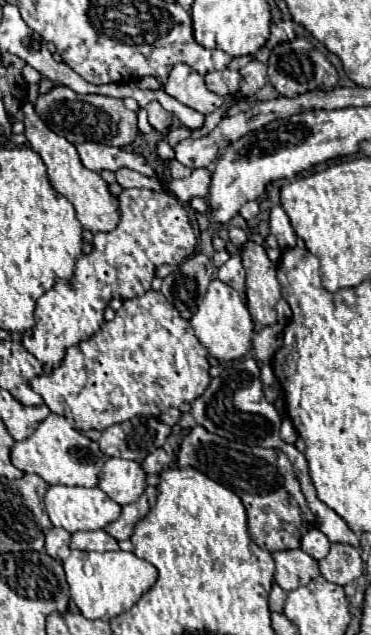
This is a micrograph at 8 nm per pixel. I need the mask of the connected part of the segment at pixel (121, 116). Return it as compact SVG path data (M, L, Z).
M54 86L50 92L40 94L36 104L36 114L40 120L58 136L66 138L72 144L80 142L100 142L108 146L118 146L124 148L128 146L136 134L136 112L128 110L122 100L102 96L102 94L76 94L74 90L66 86Z

